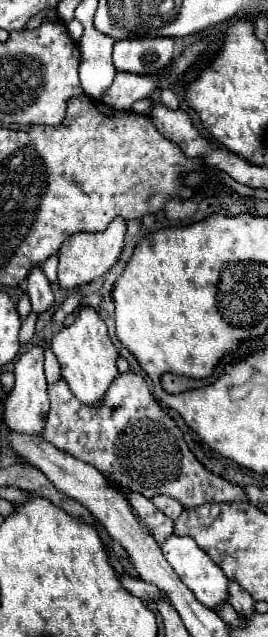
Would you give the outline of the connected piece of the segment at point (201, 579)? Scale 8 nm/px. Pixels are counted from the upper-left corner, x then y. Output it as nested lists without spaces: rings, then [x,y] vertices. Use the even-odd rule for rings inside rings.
[[[170,535],[162,545],[162,555],[166,557],[166,561],[172,565],[174,573],[180,577],[180,581],[194,593],[194,597],[214,609],[220,603],[228,601],[228,577],[220,571],[220,567],[216,563],[212,563],[212,559],[208,559],[208,555],[198,547],[198,543],[190,537],[180,537],[180,535]]]

